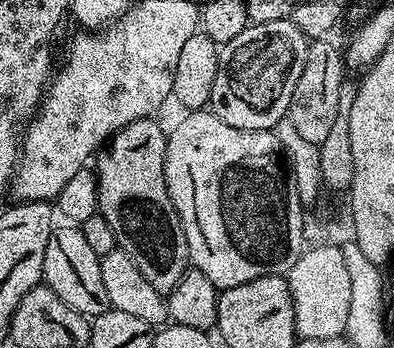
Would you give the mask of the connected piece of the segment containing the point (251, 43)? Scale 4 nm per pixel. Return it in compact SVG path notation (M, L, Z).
M291 17L248 25L237 37L221 47L217 75L213 80L210 110L214 111L218 119L225 121L225 125L233 125L233 129L269 131L278 128L287 118L289 101L293 101L293 89L297 89L297 81L301 78L299 71L305 69L308 46L307 36Z

